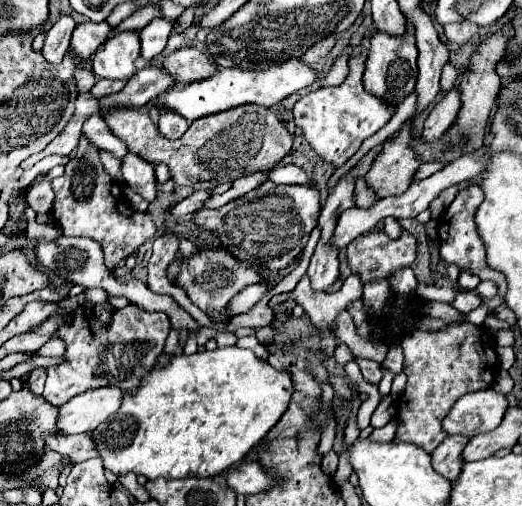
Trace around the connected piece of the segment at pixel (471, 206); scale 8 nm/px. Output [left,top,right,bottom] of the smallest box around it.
[438,186,506,298]

